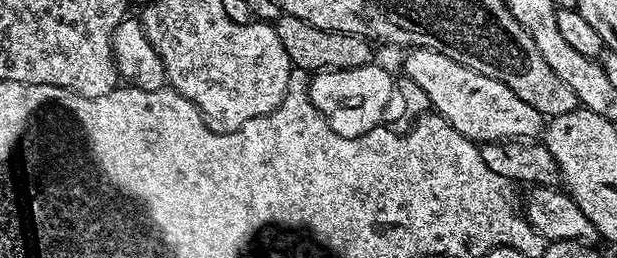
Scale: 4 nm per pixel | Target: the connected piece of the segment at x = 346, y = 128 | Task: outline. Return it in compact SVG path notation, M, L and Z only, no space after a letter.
M374 62L355 70L318 72L308 81L311 102L321 111L321 116L335 134L343 138L359 138L384 124L396 125L396 120L406 115L403 94L399 94L395 76L380 68L379 64Z

